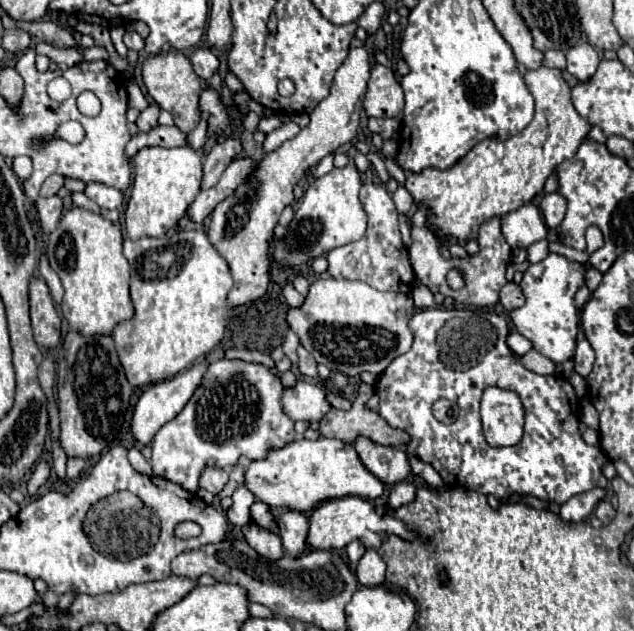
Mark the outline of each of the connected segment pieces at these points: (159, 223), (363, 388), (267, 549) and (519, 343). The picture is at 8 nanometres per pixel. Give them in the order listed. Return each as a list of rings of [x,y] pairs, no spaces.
[[[143,148],[133,158],[135,164],[135,180],[131,198],[125,210],[125,230],[131,240],[139,240],[143,236],[163,236],[183,218],[185,210],[193,202],[193,198],[201,190],[203,164],[199,154],[189,148]]]
[[[361,384],[357,396],[353,398],[351,410],[345,412],[345,410],[331,408],[331,412],[321,420],[319,432],[321,432],[325,438],[337,438],[337,440],[343,440],[343,442],[355,442],[357,436],[367,436],[367,438],[371,438],[373,442],[383,444],[383,446],[405,446],[405,444],[409,444],[409,434],[407,434],[407,432],[397,430],[397,428],[391,428],[391,426],[379,416],[379,412],[367,408],[367,400],[371,398],[371,394],[373,394],[373,388],[371,388],[369,384]]]
[[[249,522],[247,526],[243,526],[243,536],[245,540],[249,540],[249,546],[257,550],[257,554],[261,554],[263,558],[269,558],[271,562],[283,558],[283,544],[277,534],[263,530],[255,522]]]
[[[511,332],[511,334],[507,336],[507,346],[509,346],[517,356],[523,356],[525,352],[531,350],[531,342],[529,342],[527,338],[523,338],[521,334],[517,334],[517,332]]]

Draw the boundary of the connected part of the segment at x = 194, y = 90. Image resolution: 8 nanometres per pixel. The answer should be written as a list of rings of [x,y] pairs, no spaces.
[[[167,52],[167,54],[155,54],[149,56],[143,64],[143,82],[147,86],[149,96],[159,104],[159,108],[167,110],[173,114],[175,126],[183,132],[191,132],[199,120],[199,94],[201,94],[201,78],[193,72],[191,60],[183,52]]]

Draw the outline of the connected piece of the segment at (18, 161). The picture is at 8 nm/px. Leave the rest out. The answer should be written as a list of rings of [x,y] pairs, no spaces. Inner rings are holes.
[[[17,156],[15,160],[13,160],[13,172],[17,174],[17,178],[19,180],[25,180],[25,178],[29,178],[29,174],[31,174],[31,170],[33,170],[33,166],[31,166],[31,160],[27,158],[27,156]]]

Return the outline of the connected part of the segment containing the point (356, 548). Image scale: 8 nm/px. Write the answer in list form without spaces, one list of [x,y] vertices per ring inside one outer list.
[[[355,540],[355,542],[351,542],[351,544],[347,546],[347,550],[345,550],[345,552],[347,552],[347,560],[349,560],[351,564],[355,564],[355,562],[359,562],[359,558],[363,556],[365,548],[361,546],[361,542],[357,542],[357,540]]]

